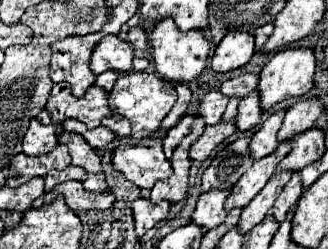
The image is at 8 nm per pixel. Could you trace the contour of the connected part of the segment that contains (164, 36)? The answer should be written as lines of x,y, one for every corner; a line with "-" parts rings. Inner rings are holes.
163,19
151,31
151,57
153,57
155,69
161,75
161,79
165,79
169,83
193,81
203,73
203,69
207,65
209,41
205,39
205,35
201,31
179,33
175,23
171,23
169,19

